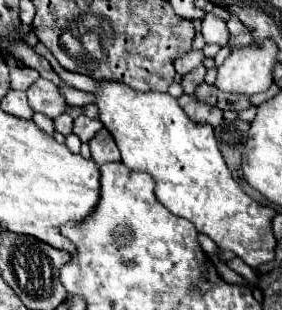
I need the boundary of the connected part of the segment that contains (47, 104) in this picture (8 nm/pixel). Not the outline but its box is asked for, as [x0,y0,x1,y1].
[26,78,68,118]

